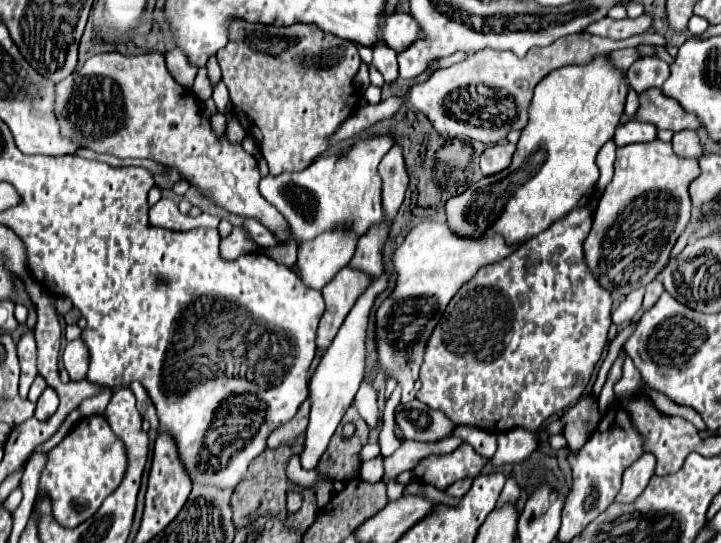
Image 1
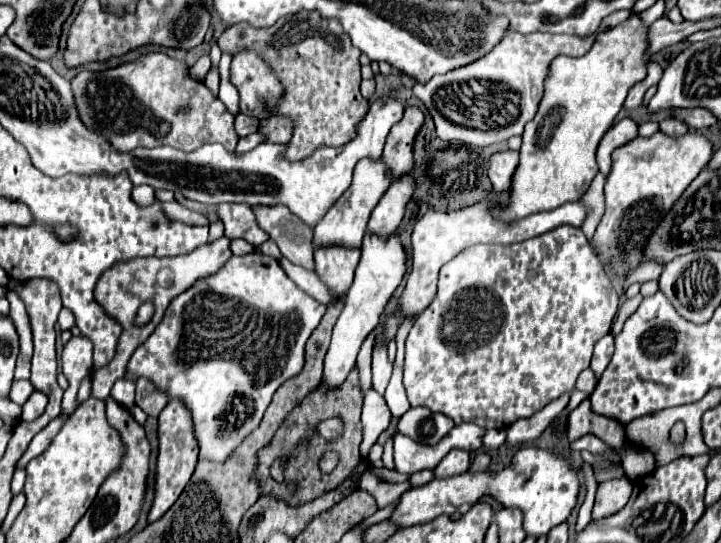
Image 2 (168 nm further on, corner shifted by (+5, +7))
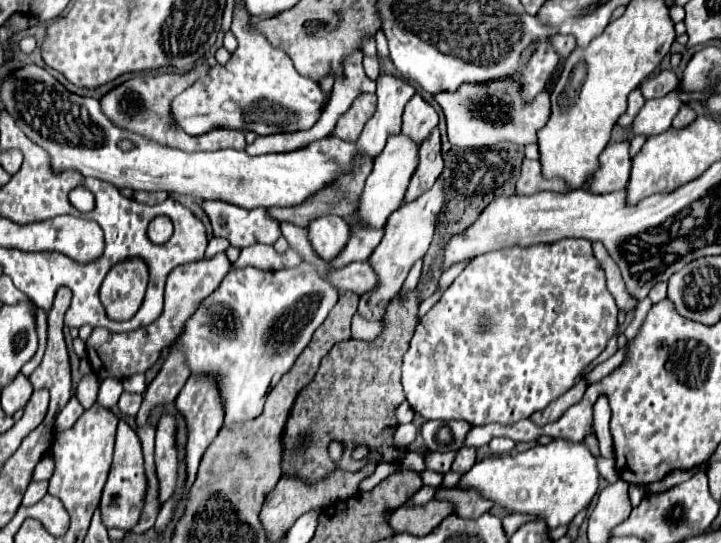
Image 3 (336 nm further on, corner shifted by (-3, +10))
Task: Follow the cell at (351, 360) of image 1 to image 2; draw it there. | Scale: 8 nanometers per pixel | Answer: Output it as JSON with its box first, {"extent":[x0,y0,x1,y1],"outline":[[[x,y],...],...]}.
{"extent":[323,235,405,389],"outline":[[[365,235],[361,245],[361,261],[355,271],[355,281],[345,297],[345,307],[335,323],[333,339],[325,355],[325,369],[323,369],[323,387],[325,389],[337,389],[347,375],[355,367],[357,353],[367,339],[367,335],[377,327],[379,315],[383,313],[389,297],[401,283],[401,277],[405,275],[405,249],[397,235],[391,235],[387,241],[379,239],[377,235]]]}

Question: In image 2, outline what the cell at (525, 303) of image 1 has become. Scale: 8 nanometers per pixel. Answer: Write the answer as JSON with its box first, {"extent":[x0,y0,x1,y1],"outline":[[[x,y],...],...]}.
{"extent":[403,225,619,429],"outline":[[[563,225],[559,229],[551,229],[551,233],[543,233],[539,237],[527,239],[523,243],[513,245],[475,245],[471,249],[465,249],[455,259],[451,259],[443,269],[439,271],[439,291],[433,303],[417,317],[413,323],[407,343],[405,343],[405,367],[403,367],[403,385],[407,389],[407,397],[411,407],[423,405],[431,411],[445,413],[455,421],[455,425],[461,423],[475,423],[483,429],[505,429],[513,421],[521,417],[531,417],[537,411],[541,411],[549,401],[561,397],[563,393],[571,393],[575,389],[575,381],[583,369],[589,367],[593,345],[611,329],[613,317],[619,307],[619,297],[615,289],[611,287],[609,277],[603,271],[603,265],[599,263],[597,255],[591,251],[587,237],[581,229]]]}

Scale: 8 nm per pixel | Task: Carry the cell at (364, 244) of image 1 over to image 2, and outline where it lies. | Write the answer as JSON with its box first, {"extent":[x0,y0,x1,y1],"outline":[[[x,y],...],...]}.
{"extent":[367,175,413,239],"outline":[[[405,175],[393,181],[391,187],[385,191],[381,201],[373,209],[367,223],[367,233],[383,237],[383,239],[391,237],[403,219],[405,205],[411,199],[411,195],[413,195],[411,175]]]}

